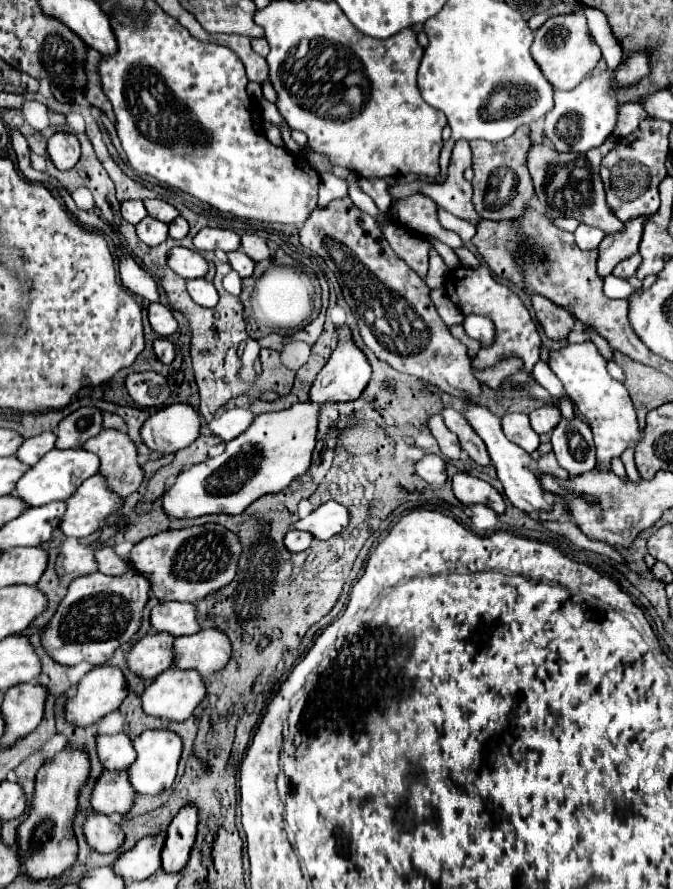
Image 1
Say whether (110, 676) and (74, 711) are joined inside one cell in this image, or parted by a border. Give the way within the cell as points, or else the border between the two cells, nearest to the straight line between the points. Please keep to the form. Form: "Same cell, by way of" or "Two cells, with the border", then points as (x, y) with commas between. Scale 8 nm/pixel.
Same cell, by way of (97, 694)

